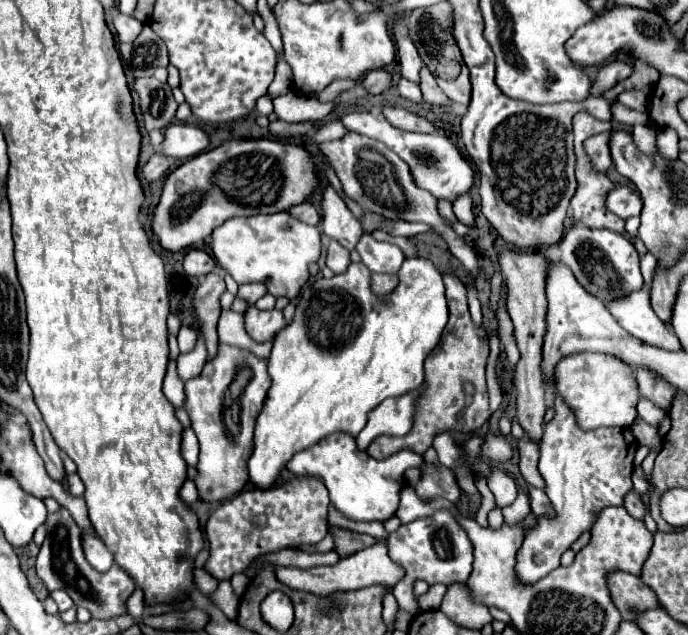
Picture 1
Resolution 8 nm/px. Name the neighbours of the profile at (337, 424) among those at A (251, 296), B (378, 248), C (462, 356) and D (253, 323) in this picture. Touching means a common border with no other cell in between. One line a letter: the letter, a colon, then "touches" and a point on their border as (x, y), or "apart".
A: apart
B: touches (366, 266)
C: touches (442, 332)
D: touches (278, 332)

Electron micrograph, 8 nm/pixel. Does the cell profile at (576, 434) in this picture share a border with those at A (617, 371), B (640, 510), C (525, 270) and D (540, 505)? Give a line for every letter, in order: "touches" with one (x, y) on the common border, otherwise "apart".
A: touches (577, 423)
B: touches (625, 496)
C: touches (542, 433)
D: touches (550, 505)

